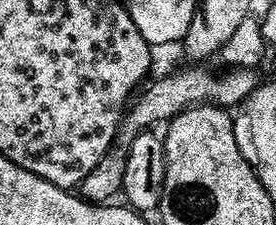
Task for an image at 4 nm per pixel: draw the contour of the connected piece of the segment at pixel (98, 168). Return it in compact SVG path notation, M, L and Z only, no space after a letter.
M207 65L187 66L191 67L185 68L184 71L175 71L172 75L163 75L160 79L153 80L152 78L138 92L134 102L126 108L119 122L117 138L113 146L107 150L105 157L101 157L101 161L97 161L97 165L93 165L93 169L89 169L89 177L85 177L82 181L81 195L87 202L103 205L114 200L111 198L122 192L125 161L129 153L129 145L133 145L133 137L137 137L143 131L152 130L156 126L154 123L166 124L175 116L180 115L186 107L198 107L200 103L212 103L214 107L228 109L238 108L239 104L247 99L249 93L257 86L254 70L236 66L233 71L210 71Z

